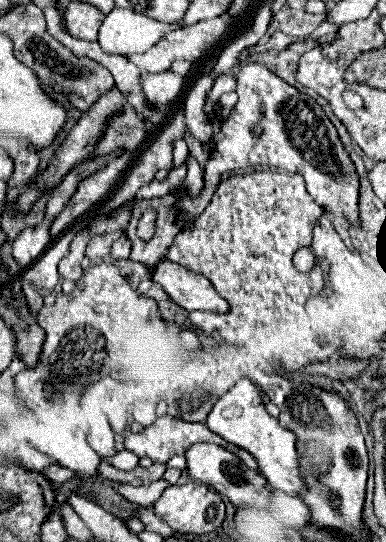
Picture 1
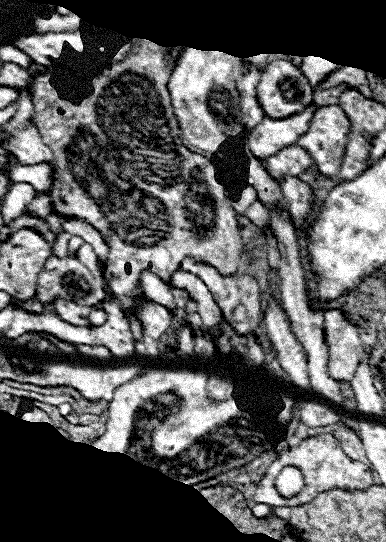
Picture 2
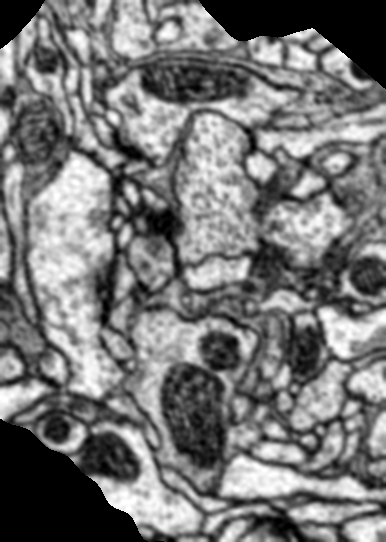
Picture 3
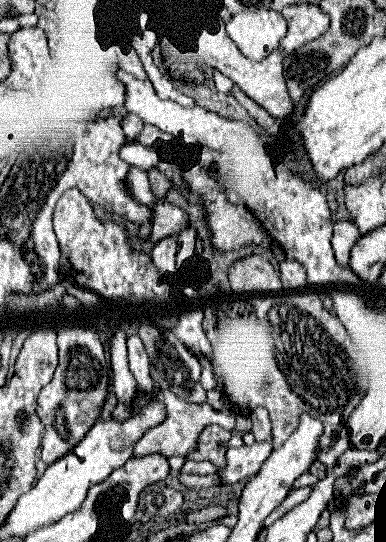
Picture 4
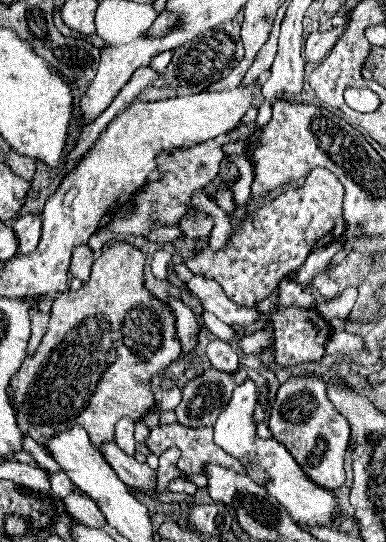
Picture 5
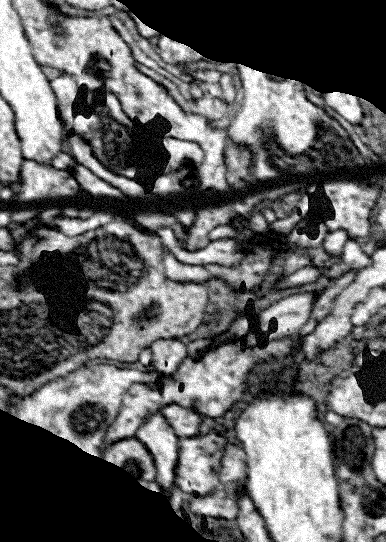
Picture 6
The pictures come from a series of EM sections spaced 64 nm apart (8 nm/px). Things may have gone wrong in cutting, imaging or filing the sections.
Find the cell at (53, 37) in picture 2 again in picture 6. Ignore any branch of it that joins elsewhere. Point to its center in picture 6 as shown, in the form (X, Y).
(59, 430)

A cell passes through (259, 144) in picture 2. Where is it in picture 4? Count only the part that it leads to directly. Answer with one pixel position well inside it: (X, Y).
(367, 257)

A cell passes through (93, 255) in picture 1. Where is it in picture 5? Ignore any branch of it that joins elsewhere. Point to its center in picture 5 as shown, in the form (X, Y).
(100, 240)

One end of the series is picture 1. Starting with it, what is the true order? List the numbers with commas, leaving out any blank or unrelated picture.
1, 3, 5, 4, 6, 2

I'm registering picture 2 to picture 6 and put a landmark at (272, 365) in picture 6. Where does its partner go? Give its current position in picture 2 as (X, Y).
(323, 261)

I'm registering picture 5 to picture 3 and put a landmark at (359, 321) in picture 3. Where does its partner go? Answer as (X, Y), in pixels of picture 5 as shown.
(252, 433)

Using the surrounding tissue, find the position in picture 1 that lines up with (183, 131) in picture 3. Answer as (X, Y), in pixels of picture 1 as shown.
(271, 170)

